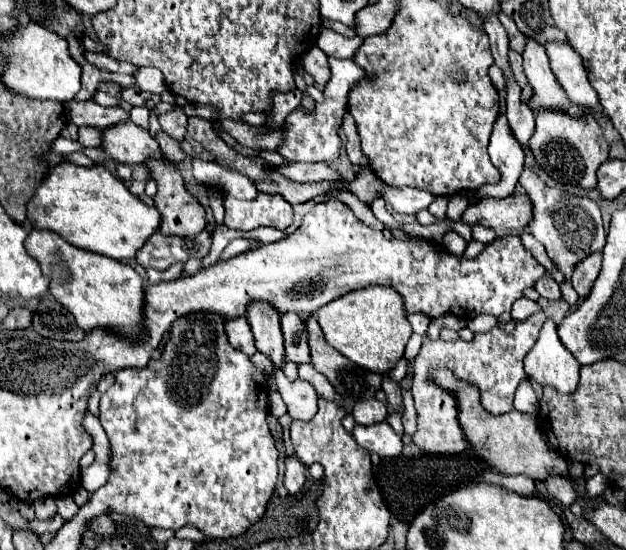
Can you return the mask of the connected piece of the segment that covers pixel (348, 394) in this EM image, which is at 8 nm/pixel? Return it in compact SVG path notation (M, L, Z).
M310 317L306 321L306 325L308 325L308 333L310 333L310 353L312 353L312 365L314 365L314 369L320 371L332 383L332 387L342 395L342 399L348 405L352 405L356 401L362 401L362 399L374 399L376 393L382 389L380 387L382 375L372 373L372 371L364 369L364 367L358 367L356 363L352 363L350 359L346 359L344 355L340 355L336 349L332 349L332 345L326 343L324 333L322 333L322 329L320 329L320 325L318 325L318 321L314 317Z

